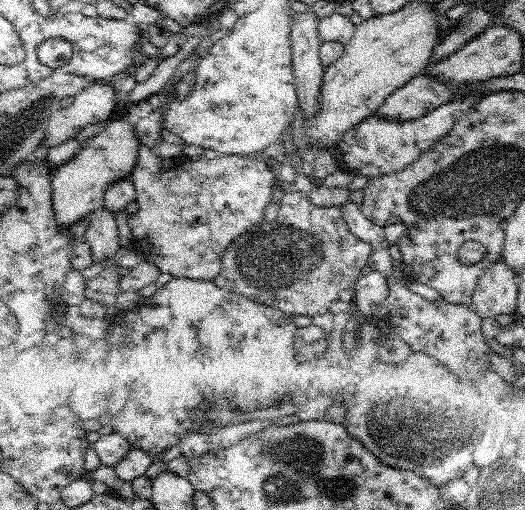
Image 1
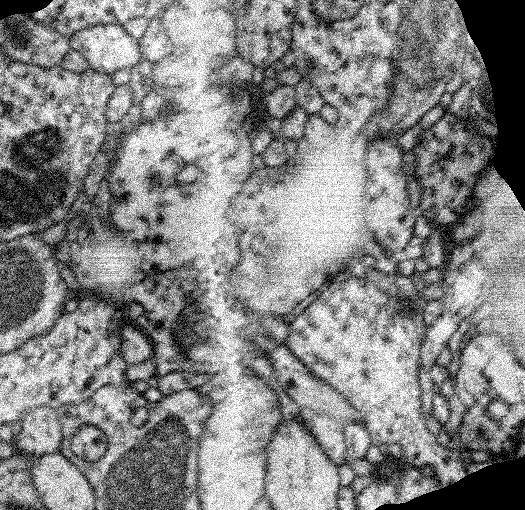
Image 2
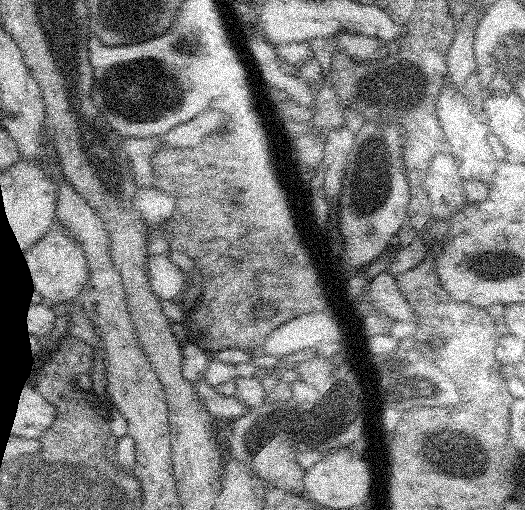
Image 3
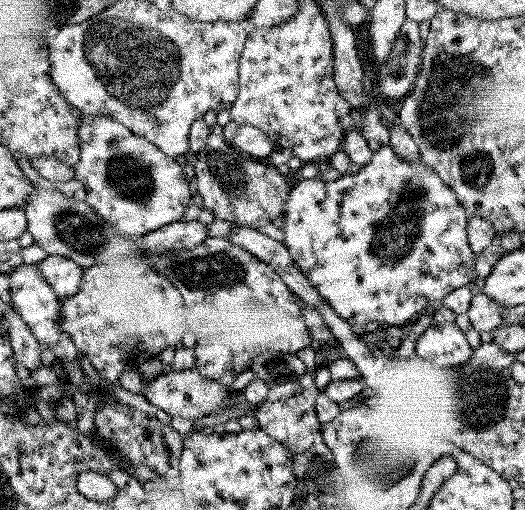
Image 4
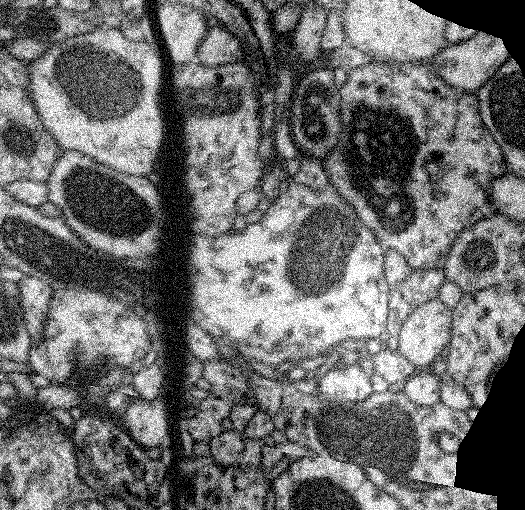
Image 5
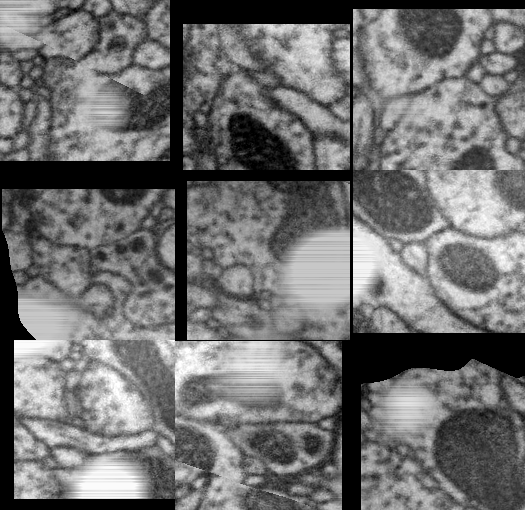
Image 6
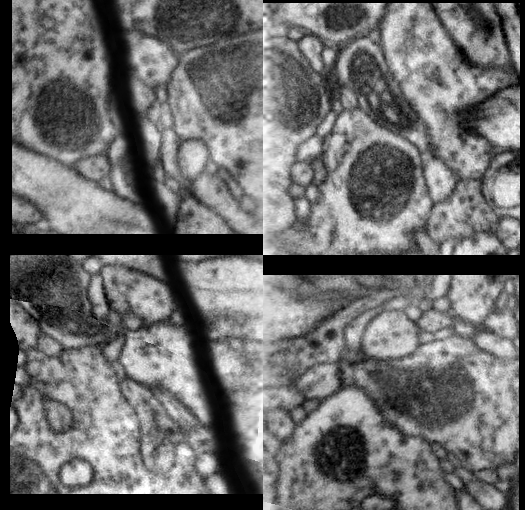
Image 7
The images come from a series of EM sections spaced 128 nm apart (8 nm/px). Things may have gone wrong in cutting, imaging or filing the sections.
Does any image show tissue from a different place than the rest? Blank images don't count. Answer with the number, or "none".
3

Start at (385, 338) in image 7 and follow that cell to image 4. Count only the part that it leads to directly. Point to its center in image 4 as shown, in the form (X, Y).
(443, 345)

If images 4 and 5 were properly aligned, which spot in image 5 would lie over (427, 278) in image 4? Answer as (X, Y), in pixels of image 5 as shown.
(340, 323)

